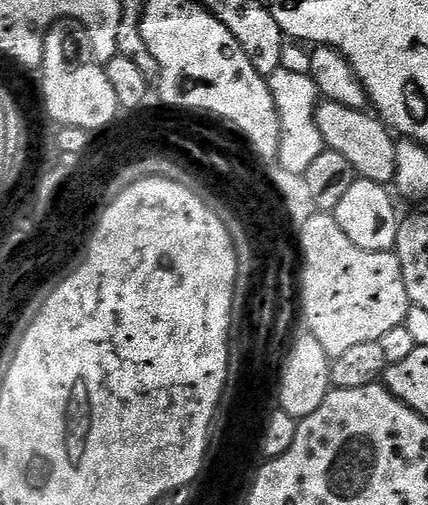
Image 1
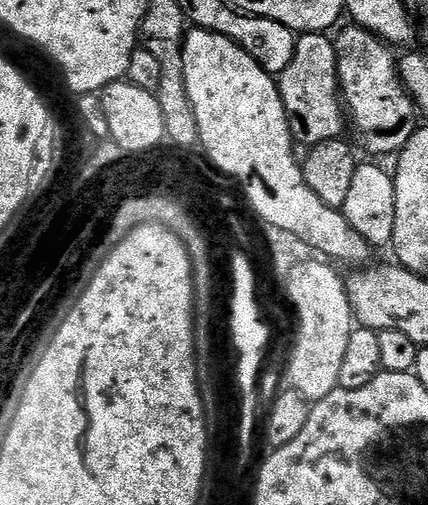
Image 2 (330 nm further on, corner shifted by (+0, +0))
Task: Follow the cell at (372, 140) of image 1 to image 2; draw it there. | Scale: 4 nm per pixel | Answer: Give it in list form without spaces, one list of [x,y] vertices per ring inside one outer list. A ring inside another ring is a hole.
[[[319,32],[297,35],[294,58],[290,66],[280,73],[278,87],[293,141],[311,146],[341,139],[343,132],[340,131],[346,128],[346,109],[342,103],[336,69],[336,46],[327,35]]]

